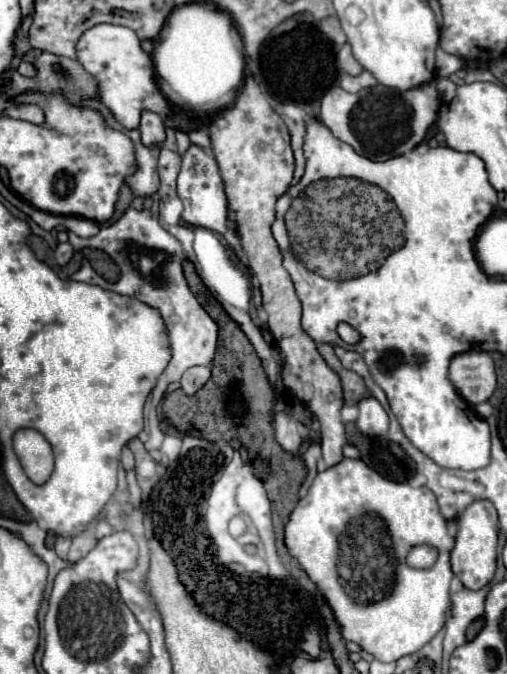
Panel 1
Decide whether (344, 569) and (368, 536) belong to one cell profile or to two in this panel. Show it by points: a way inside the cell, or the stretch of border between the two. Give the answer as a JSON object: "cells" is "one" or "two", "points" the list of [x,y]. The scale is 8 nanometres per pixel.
{"cells":"one","points":[[358,557]]}

